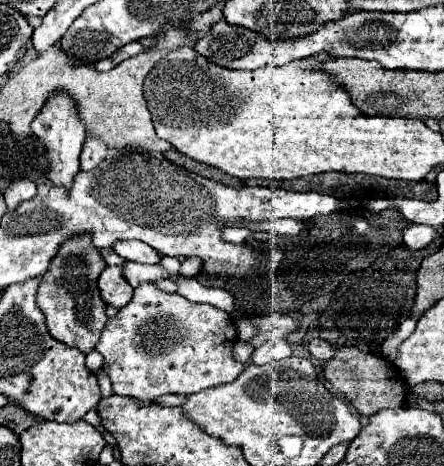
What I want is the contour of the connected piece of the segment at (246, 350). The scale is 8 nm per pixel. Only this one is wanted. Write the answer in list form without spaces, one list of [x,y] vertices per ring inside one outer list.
[[[237,342],[235,344],[235,348],[233,348],[233,358],[237,360],[237,362],[241,362],[241,364],[247,364],[249,362],[249,358],[251,358],[251,354],[253,354],[253,346],[249,346],[247,342]]]

